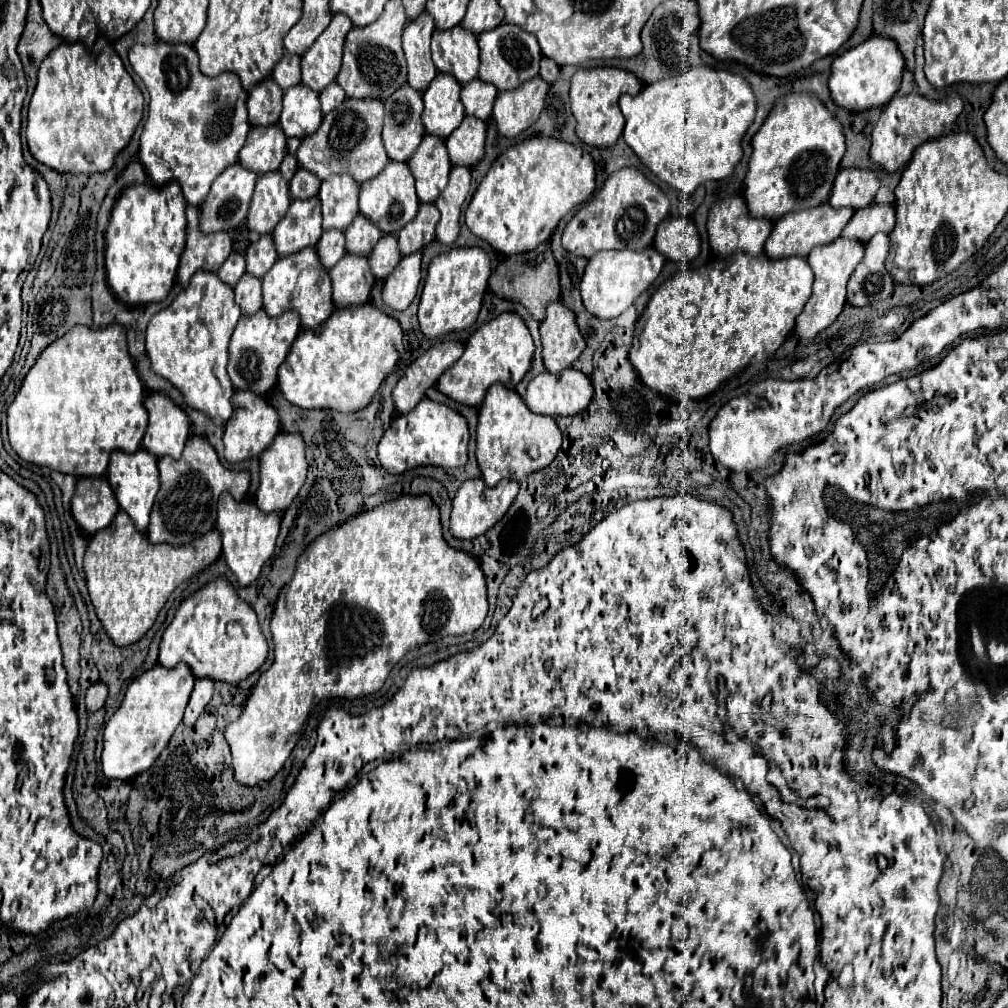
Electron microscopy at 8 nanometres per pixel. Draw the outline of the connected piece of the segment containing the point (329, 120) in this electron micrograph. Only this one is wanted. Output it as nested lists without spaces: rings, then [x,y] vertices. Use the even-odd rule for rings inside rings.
[[[345,99],[345,103],[323,117],[321,127],[313,135],[301,139],[301,145],[295,153],[299,167],[311,171],[321,181],[335,173],[347,173],[361,185],[383,171],[389,161],[381,143],[381,127],[383,103],[379,99]]]

